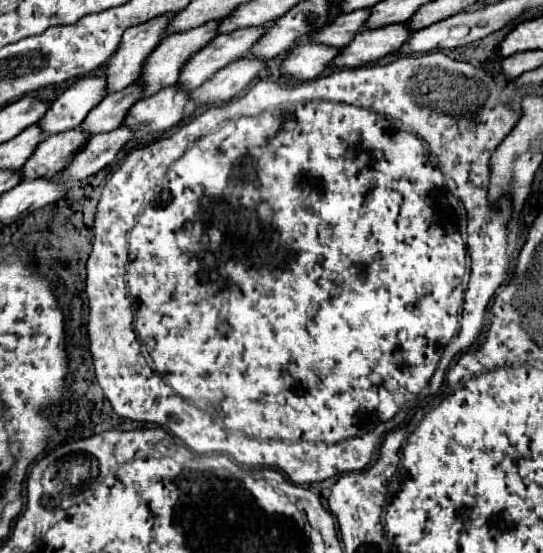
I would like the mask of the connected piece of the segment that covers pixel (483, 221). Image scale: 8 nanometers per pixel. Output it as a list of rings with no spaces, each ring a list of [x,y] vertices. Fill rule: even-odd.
[[[439,51],[423,53],[419,57],[407,55],[395,59],[389,65],[344,67],[309,83],[286,86],[270,79],[257,81],[245,97],[233,99],[223,106],[209,106],[204,113],[193,118],[191,123],[182,125],[171,136],[150,143],[143,149],[132,150],[103,187],[95,215],[93,251],[87,261],[87,297],[91,309],[87,329],[91,355],[97,381],[113,411],[119,417],[131,421],[149,421],[161,427],[169,427],[169,431],[183,439],[185,445],[195,453],[213,453],[199,455],[203,459],[207,455],[225,455],[229,461],[235,457],[239,463],[251,467],[275,467],[287,473],[293,483],[315,483],[333,475],[365,469],[377,451],[383,433],[389,433],[404,423],[401,413],[414,409],[427,396],[437,394],[453,357],[457,353],[469,351],[477,343],[484,329],[487,305],[509,275],[511,255],[507,251],[507,225],[513,213],[513,203],[509,199],[501,199],[497,203],[487,199],[491,177],[489,159],[497,145],[517,125],[521,111],[503,103],[499,93],[501,87],[493,81],[493,77],[489,77],[483,69],[473,67],[471,63],[455,61]],[[433,153],[439,159],[441,171],[451,175],[457,183],[459,199],[465,205],[467,247],[459,229],[459,213],[449,201],[451,193],[445,183],[445,175],[439,171],[433,159]],[[467,251],[471,255],[471,279],[463,293]],[[207,413],[211,417],[219,417],[223,427],[229,431],[221,429],[221,425],[215,425]]]

